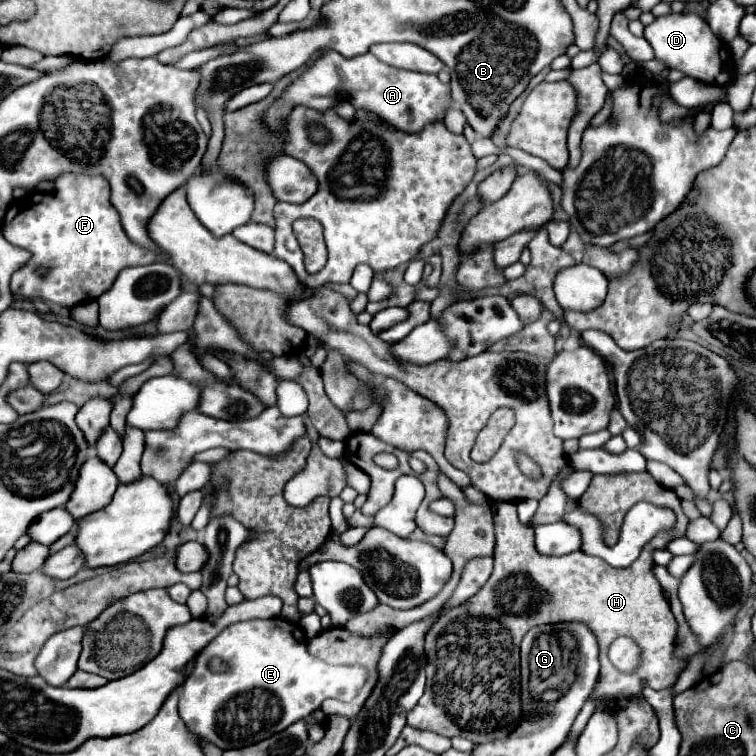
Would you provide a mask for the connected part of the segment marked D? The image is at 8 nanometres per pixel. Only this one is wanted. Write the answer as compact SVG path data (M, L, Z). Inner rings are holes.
M671 13L665 17L657 17L651 25L645 27L645 39L653 47L655 59L667 63L669 69L679 69L693 79L715 83L719 87L727 85L733 77L733 59L729 57L729 51L715 37L709 25L695 13Z

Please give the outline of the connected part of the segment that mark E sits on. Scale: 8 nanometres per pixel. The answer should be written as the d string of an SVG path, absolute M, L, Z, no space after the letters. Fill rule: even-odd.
M251 619L233 623L223 629L197 657L191 675L181 687L179 695L179 715L187 729L203 741L215 743L219 749L239 749L259 743L299 719L305 719L311 711L319 709L327 697L339 701L351 701L359 695L363 683L367 681L367 669L359 663L355 665L327 665L307 653L307 637L297 623L275 619ZM211 657L221 657L229 661L227 673L211 673L207 663Z

